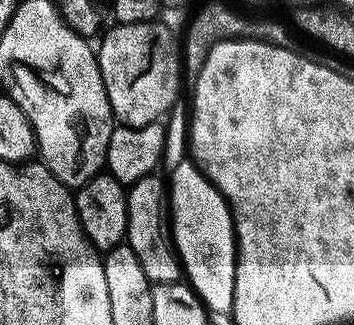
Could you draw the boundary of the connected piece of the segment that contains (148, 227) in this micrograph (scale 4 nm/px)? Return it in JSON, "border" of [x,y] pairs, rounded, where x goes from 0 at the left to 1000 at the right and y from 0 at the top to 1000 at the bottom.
{"border":[[[429,535],[367,569],[353,591],[353,637],[359,646],[353,748],[370,760],[376,782],[387,782],[387,806],[398,806],[398,831],[410,831],[429,877],[497,871],[511,849],[511,815],[492,760],[466,723],[463,545],[458,554],[449,535]]]}

